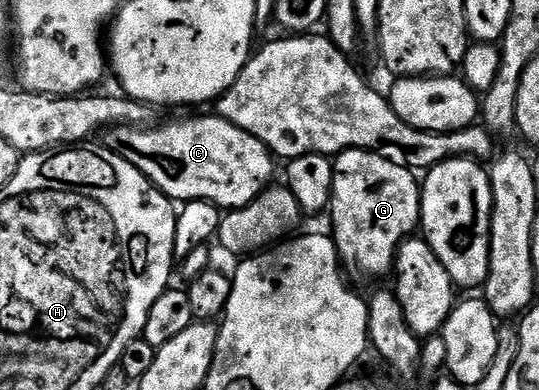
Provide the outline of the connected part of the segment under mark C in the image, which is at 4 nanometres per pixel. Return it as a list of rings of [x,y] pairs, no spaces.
[[[210,114],[210,116],[201,116],[198,120],[181,120],[178,124],[165,124],[162,128],[158,126],[122,126],[119,128],[111,128],[102,131],[99,136],[100,143],[107,150],[111,150],[115,154],[119,154],[127,162],[131,162],[131,166],[135,166],[135,170],[139,170],[143,175],[158,188],[164,192],[170,200],[174,202],[188,202],[190,200],[210,200],[212,204],[216,204],[222,210],[236,210],[245,208],[253,200],[259,198],[262,191],[270,187],[273,176],[273,163],[275,157],[270,152],[269,147],[263,142],[259,142],[259,138],[255,138],[251,134],[247,134],[243,130],[239,130],[239,126],[235,126],[231,122],[227,122],[221,116]]]

